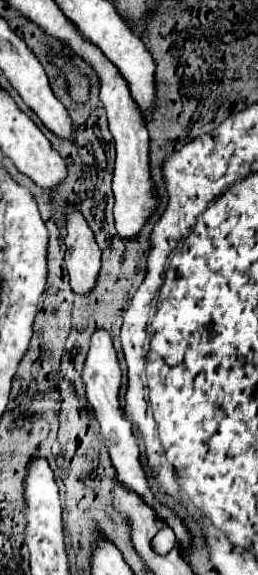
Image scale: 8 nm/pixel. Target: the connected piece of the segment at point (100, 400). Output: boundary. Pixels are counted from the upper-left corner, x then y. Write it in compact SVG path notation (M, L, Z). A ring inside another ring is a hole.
M96 328L96 332L90 338L90 348L88 348L88 354L86 354L84 368L82 368L82 380L84 380L84 386L86 386L86 398L94 408L96 420L100 422L100 430L102 430L102 436L106 438L106 448L110 452L110 458L112 458L112 464L116 468L116 474L118 474L120 482L126 484L126 486L132 486L134 492L138 492L150 506L156 508L160 518L166 520L166 524L176 532L176 538L178 538L178 544L180 544L182 552L186 552L188 546L190 546L190 534L186 532L182 520L176 514L172 514L168 508L164 508L156 502L156 498L150 492L148 482L144 478L144 470L142 470L140 460L138 460L140 448L138 448L138 442L132 434L132 424L130 424L128 418L122 416L122 410L120 410L120 404L118 404L118 390L120 390L120 382L122 382L120 364L118 364L118 358L116 358L116 350L112 346L112 338L104 328Z

